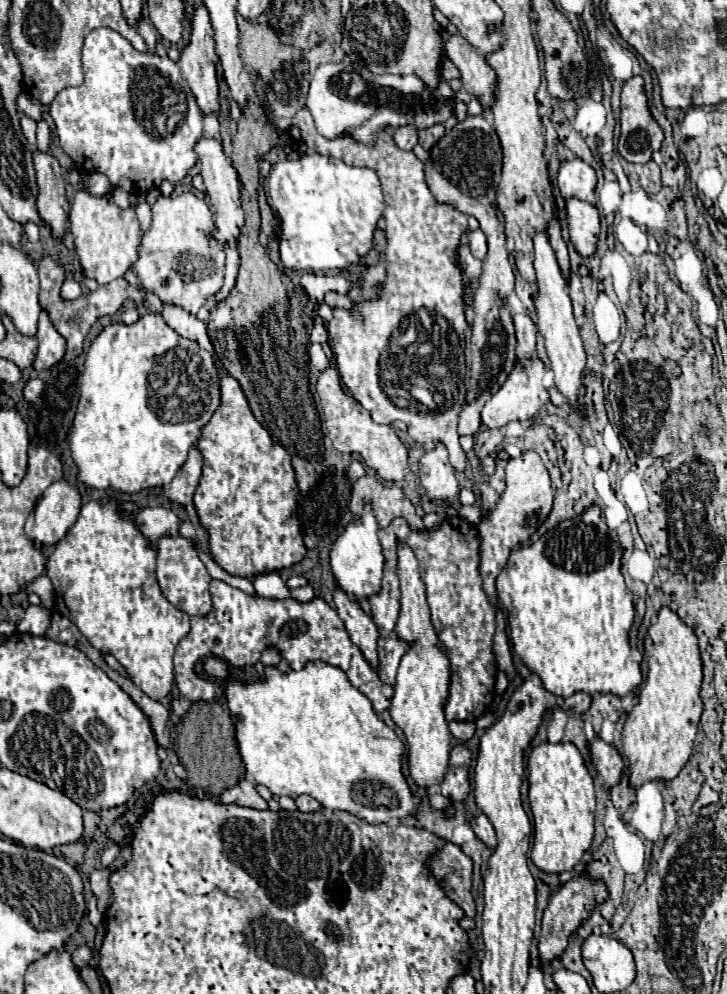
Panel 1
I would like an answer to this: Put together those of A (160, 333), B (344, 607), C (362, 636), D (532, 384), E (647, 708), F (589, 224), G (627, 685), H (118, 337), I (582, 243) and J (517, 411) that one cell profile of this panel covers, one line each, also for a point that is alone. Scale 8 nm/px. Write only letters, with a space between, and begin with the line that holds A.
A H
B C
D J
E
F I
G

